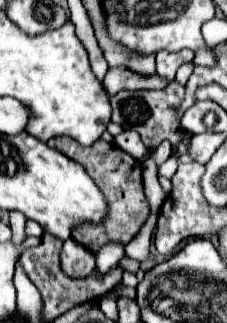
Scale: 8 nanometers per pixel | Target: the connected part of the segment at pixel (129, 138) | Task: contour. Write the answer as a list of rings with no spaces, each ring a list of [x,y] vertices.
[[[122,131],[120,135],[116,135],[114,137],[114,143],[122,149],[122,151],[126,151],[128,155],[132,155],[132,157],[136,157],[138,161],[142,161],[142,157],[146,155],[146,147],[144,147],[144,143],[140,141],[140,135],[138,133],[132,133],[132,131]]]

